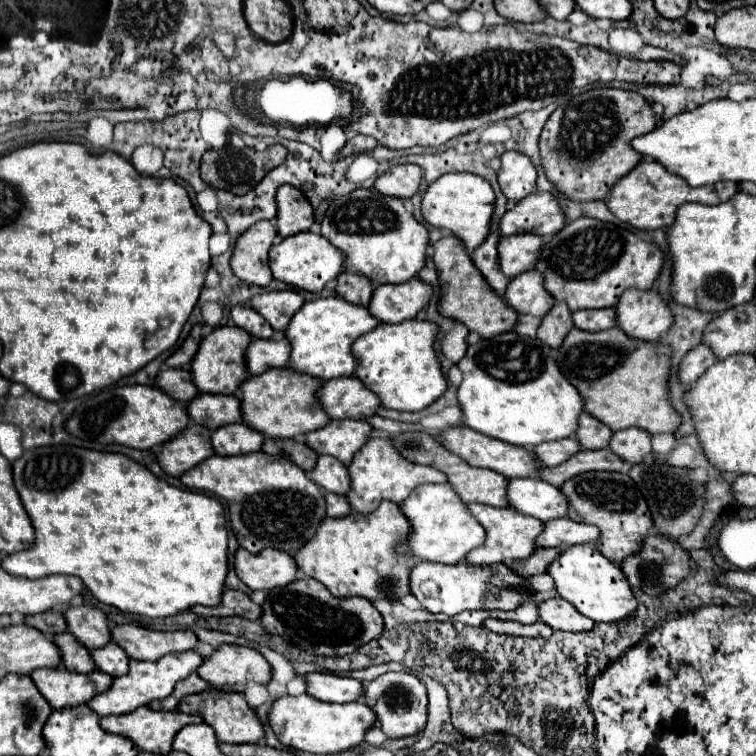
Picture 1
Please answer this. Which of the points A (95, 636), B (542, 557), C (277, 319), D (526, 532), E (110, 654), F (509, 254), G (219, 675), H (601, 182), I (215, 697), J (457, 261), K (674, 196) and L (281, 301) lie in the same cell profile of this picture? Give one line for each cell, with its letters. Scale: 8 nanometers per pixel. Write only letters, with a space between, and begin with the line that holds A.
A
B
C L
D
E
F
G
H
I
J
K

